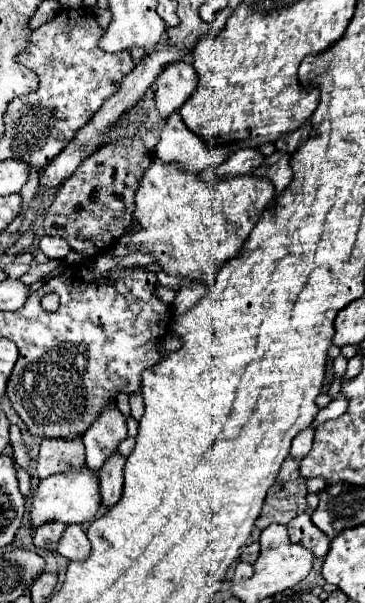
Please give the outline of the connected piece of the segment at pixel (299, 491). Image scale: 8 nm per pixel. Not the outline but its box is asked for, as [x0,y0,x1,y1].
[262,458,306,524]

